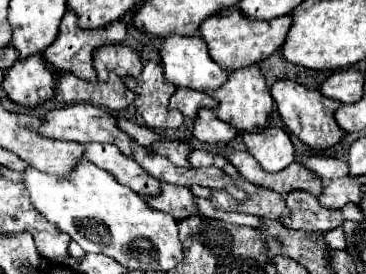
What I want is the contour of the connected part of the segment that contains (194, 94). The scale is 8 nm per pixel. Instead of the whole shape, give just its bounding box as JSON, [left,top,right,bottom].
[171,89,219,117]

